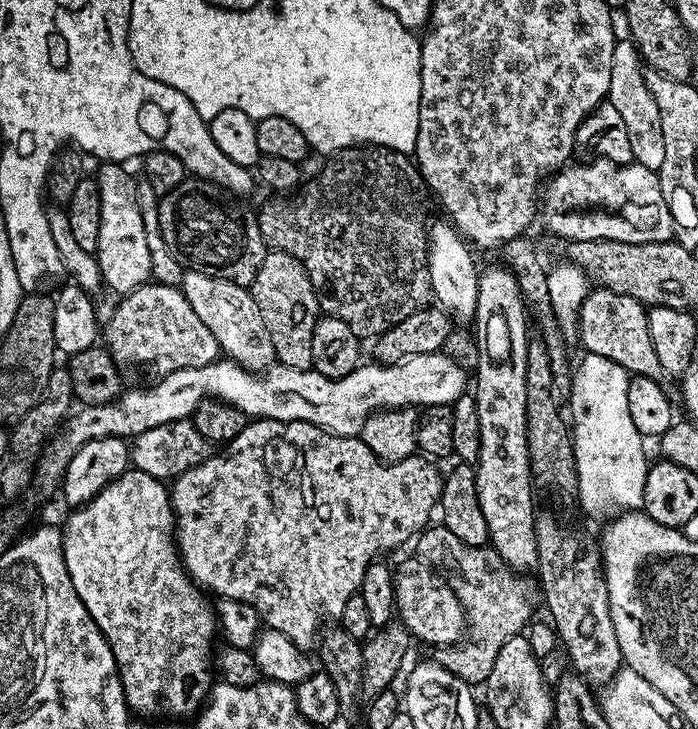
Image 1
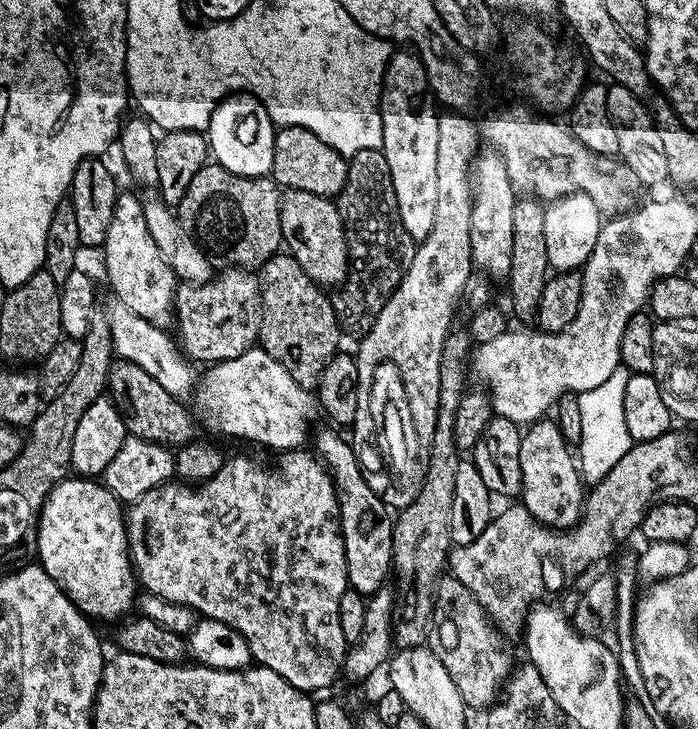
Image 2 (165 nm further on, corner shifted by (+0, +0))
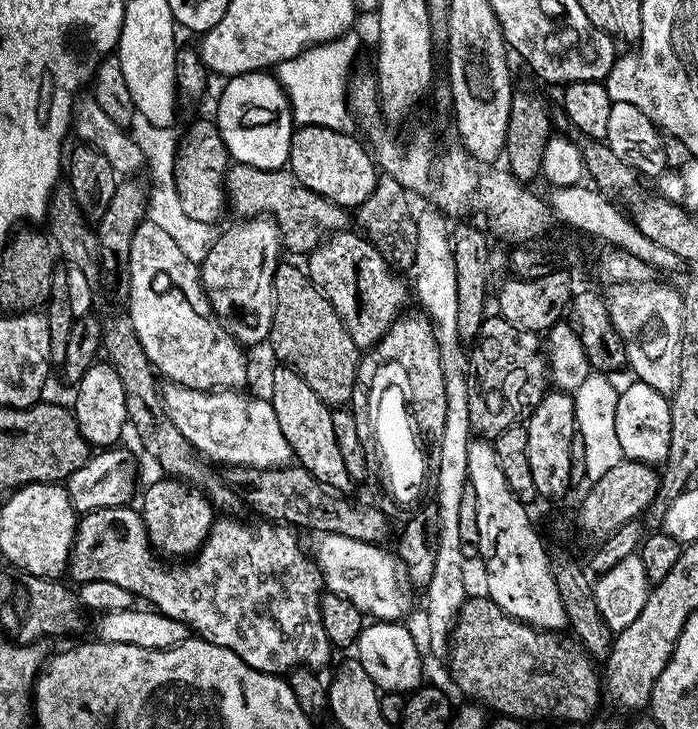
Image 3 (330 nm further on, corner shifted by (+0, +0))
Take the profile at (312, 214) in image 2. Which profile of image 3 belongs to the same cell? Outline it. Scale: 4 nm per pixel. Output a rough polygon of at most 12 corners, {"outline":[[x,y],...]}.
{"outline":[[357,231],[307,253],[356,348],[405,311],[409,285]]}

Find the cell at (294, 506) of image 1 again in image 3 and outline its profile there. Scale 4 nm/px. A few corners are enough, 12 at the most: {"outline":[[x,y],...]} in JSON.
{"outline":[[135,507],[85,512],[67,575],[122,586],[259,672],[334,655],[289,525],[213,523],[154,555]]}

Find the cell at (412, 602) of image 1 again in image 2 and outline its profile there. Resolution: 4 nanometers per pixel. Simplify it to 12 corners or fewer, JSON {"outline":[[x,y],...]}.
{"outline":[[455,576],[437,580],[428,644],[469,709],[496,703],[509,641]]}

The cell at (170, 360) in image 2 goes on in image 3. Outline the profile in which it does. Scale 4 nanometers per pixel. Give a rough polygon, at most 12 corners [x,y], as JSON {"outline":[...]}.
{"outline":[[162,388],[170,422],[223,466],[289,465],[272,402]]}

